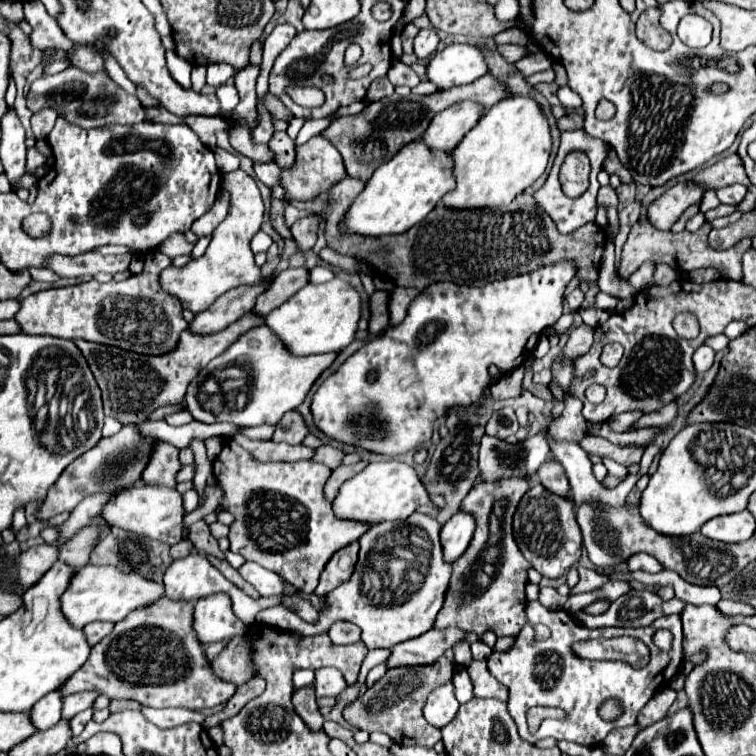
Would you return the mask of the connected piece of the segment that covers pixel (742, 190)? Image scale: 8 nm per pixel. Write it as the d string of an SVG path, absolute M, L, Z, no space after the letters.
M732 184L732 186L726 186L726 188L718 188L716 196L718 196L720 204L734 204L734 206L738 206L744 200L746 192L748 192L748 188L744 184Z

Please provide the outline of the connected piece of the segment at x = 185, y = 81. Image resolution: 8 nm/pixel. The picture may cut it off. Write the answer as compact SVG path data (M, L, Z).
M172 50L166 52L166 60L168 60L168 70L170 70L172 78L174 78L180 86L190 88L190 86L192 86L192 84L190 84L190 70L192 70L192 66L190 66L184 58L180 58L176 52L172 52Z

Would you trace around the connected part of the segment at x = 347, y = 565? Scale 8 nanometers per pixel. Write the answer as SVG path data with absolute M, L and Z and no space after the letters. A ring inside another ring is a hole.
M352 542L346 548L338 550L332 556L332 562L328 562L328 566L324 568L324 574L320 576L320 584L316 588L316 596L326 596L336 586L346 582L350 578L350 574L354 572L356 560L358 560L358 542Z

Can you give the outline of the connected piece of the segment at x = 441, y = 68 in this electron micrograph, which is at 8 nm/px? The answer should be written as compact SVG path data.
M450 44L442 52L436 52L430 58L430 64L428 64L428 78L440 90L448 90L452 86L470 84L470 82L474 82L476 78L480 78L484 74L488 74L488 66L484 62L484 56L482 56L480 48L476 48L472 44Z

